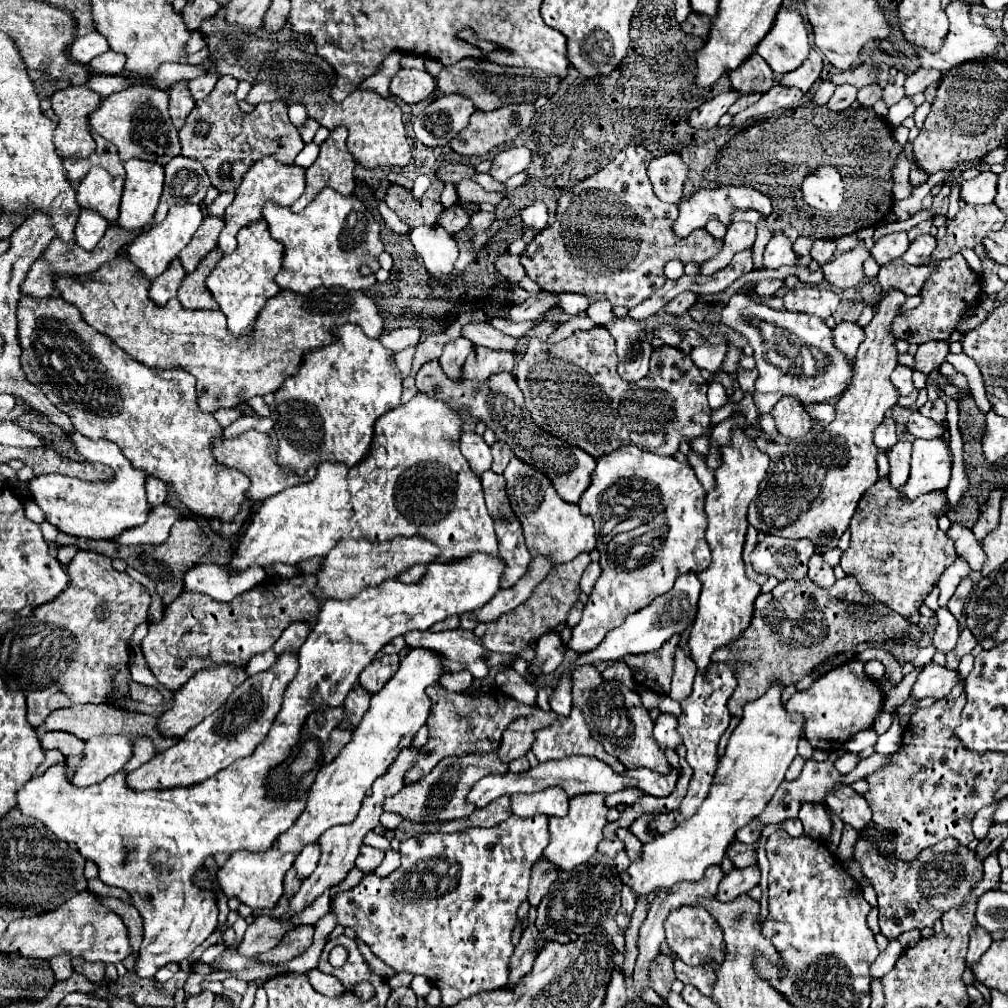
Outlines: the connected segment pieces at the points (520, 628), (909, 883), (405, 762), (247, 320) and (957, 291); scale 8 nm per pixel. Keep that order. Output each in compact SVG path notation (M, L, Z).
M579 555L577 559L573 559L573 563L553 567L551 573L533 589L533 595L525 603L521 603L513 611L501 615L497 621L477 625L475 633L481 635L483 647L493 651L493 653L505 653L505 655L521 653L523 649L527 649L527 645L535 643L543 633L565 623L569 609L577 603L577 597L581 593L579 591L579 579L581 579L581 575L589 563L591 563L589 555Z
M859 839L855 845L855 861L861 867L863 877L875 887L879 899L879 927L887 939L897 939L909 929L933 927L945 911L961 905L963 897L969 895L975 883L983 877L983 861L959 843L953 849L935 849L935 853L927 849L913 863L897 863L895 859L889 859L891 865L887 865L887 859L877 855L871 843Z
M407 747L405 751L401 751L401 757L397 757L397 761L393 763L393 767L389 767L389 771L385 773L385 777L381 777L381 779L377 779L377 783L373 783L373 787L371 787L373 793L363 799L361 811L359 811L359 815L357 815L357 819L355 819L353 823L341 825L341 827L331 827L329 831L325 831L325 833L319 837L321 861L319 861L317 869L313 871L313 875L309 875L309 877L303 881L299 893L291 899L289 914L287 913L285 917L280 917L281 920L290 918L290 915L301 913L303 907L309 907L319 895L323 895L327 889L339 885L339 883L347 877L347 873L351 871L351 867L353 867L353 863L355 863L355 859L357 859L357 851L359 851L359 847L361 847L361 843L363 843L363 837L365 837L369 831L373 831L375 827L381 825L381 823L379 823L379 815L383 813L383 809L381 809L383 799L389 797L389 795L395 795L397 791L403 789L403 775L405 775L405 771L413 765L413 759L417 759L417 751L421 751L421 749Z
M265 219L245 225L237 233L237 241L239 241L237 249L231 255L223 255L217 267L209 273L207 287L215 301L219 303L221 311L227 315L227 329L235 337L241 337L251 335L255 315L261 311L263 303L267 303L273 295L281 291L279 285L275 283L275 275L281 269L285 247L271 237Z
M957 253L935 265L931 275L923 283L923 289L919 295L921 295L921 303L915 309L899 313L893 319L891 333L895 335L895 339L905 339L905 341L917 343L917 345L933 341L933 339L947 341L951 337L951 333L957 329L959 319L965 317L967 313L971 313L971 307L979 301L981 275L973 273L969 269L967 261L963 259L963 255Z

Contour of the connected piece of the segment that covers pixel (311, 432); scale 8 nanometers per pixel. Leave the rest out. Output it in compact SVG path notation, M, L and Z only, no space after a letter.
M345 323L333 329L337 341L321 349L305 351L303 363L295 377L287 377L281 389L275 391L275 399L269 405L273 431L277 435L277 463L291 467L303 475L309 467L317 467L323 461L345 463L353 467L369 453L373 441L373 425L377 417L395 409L401 401L401 373L395 365L393 351L385 349L379 339L367 337L359 327Z

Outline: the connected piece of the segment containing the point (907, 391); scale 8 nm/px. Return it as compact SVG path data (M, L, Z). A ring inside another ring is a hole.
M897 365L895 371L891 373L891 383L895 383L895 389L901 397L911 395L911 391L913 391L911 375L913 375L913 371L909 367L903 367L903 365Z

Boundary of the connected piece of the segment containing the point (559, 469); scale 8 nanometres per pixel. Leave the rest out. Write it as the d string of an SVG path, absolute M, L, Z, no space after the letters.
M429 361L417 371L415 381L417 381L417 389L421 393L443 401L445 405L449 405L455 411L467 411L471 417L483 421L487 425L487 429L491 429L495 433L497 441L503 441L509 445L509 449L513 451L513 455L517 459L521 459L523 463L529 463L531 467L535 467L541 473L549 475L557 495L563 501L579 503L579 497L591 483L591 471L595 467L593 465L595 459L589 453L581 451L579 447L567 445L565 441L557 439L555 435L541 431L541 427L533 423L531 413L525 409L523 393L517 387L517 381L511 373L491 375L491 379L487 383L477 383L477 381L453 383L451 379L445 377L445 373L441 371L437 361Z

